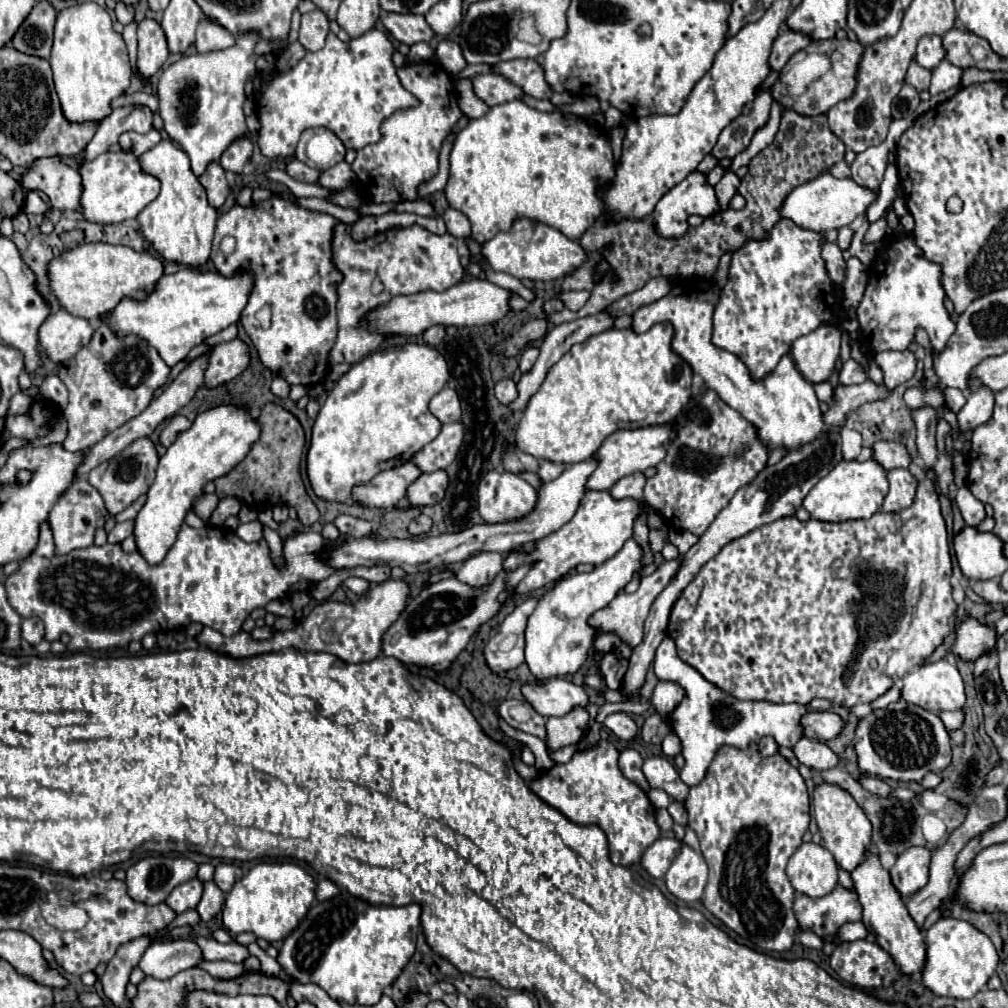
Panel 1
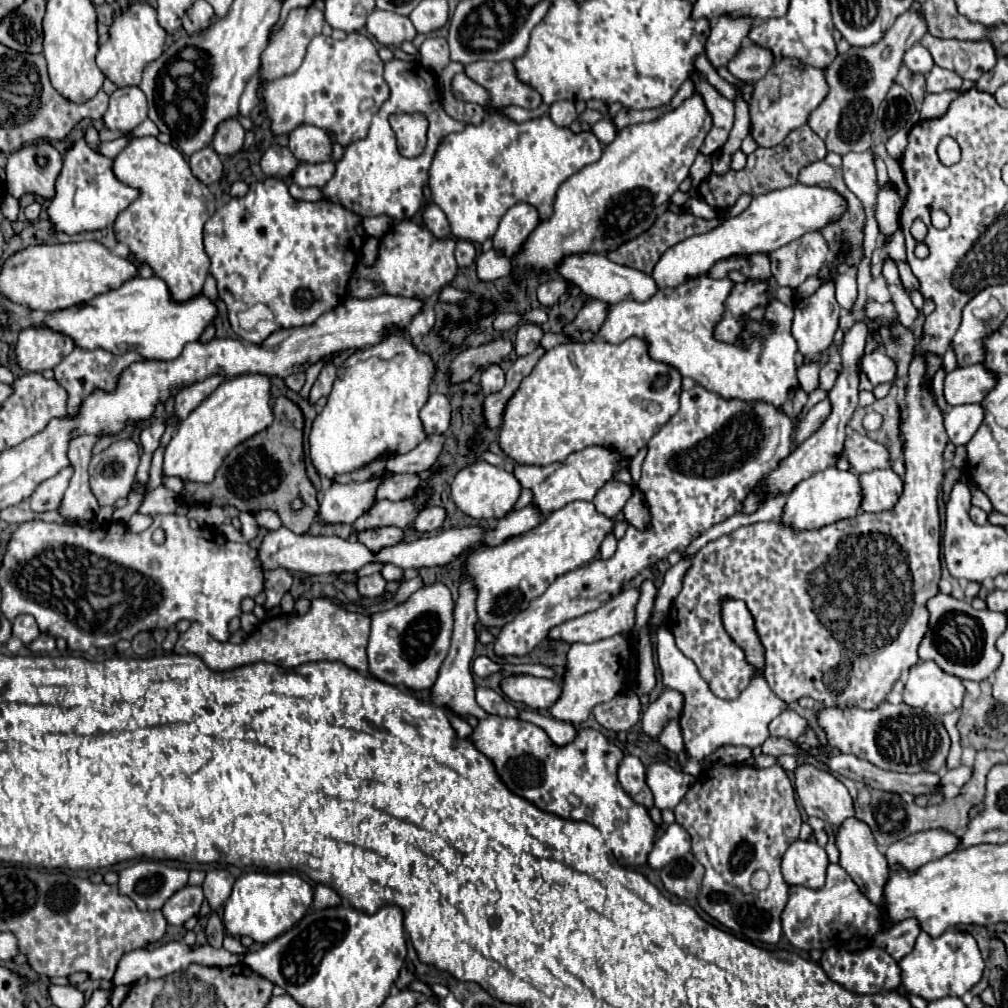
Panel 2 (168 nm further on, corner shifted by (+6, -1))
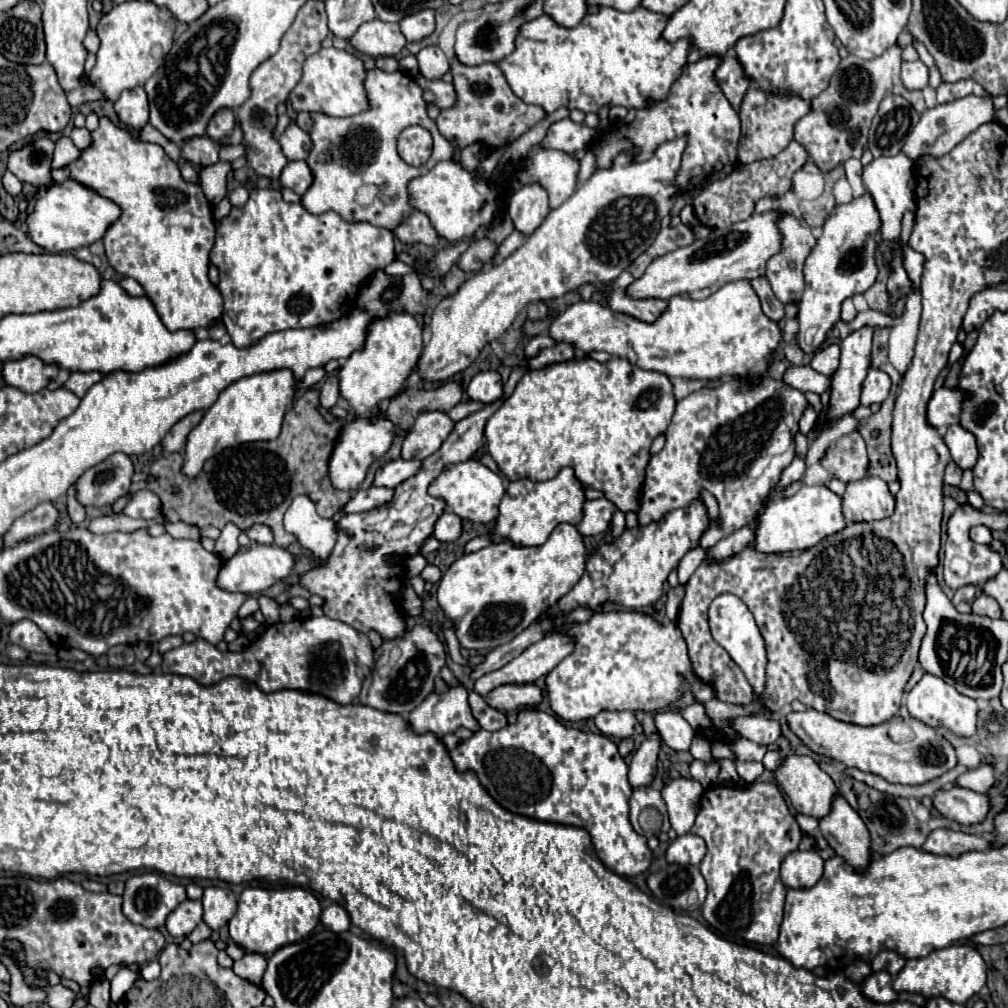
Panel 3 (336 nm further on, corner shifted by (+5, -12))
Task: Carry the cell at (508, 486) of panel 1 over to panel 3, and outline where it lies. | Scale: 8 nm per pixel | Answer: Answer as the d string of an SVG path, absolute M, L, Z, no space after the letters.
M468 459L456 465L448 465L428 487L428 493L432 497L438 497L446 501L446 505L460 515L462 519L470 519L474 523L490 523L498 517L498 505L506 493L504 479L490 471L486 465L482 465L478 459Z

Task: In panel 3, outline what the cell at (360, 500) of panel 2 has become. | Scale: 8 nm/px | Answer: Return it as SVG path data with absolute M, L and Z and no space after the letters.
M306 495L296 497L288 507L284 515L284 529L296 537L302 549L310 551L310 555L322 563L328 559L338 537L336 523L320 517Z

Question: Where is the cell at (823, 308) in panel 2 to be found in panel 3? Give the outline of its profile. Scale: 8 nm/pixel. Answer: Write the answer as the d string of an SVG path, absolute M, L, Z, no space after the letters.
M870 193L852 199L848 205L838 205L836 211L828 215L822 235L810 251L810 257L806 257L804 265L806 289L802 301L798 303L798 341L806 353L814 353L826 339L832 325L840 321L840 307L844 299L864 293L876 281L876 247L880 243L878 225L882 223Z

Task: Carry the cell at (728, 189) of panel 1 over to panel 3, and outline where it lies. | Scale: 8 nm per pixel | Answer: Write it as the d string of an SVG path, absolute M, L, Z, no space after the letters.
M732 49L726 55L722 55L722 61L716 71L718 71L718 87L728 97L732 107L738 109L750 81L744 77L744 71L742 71L740 63L736 61L736 55Z

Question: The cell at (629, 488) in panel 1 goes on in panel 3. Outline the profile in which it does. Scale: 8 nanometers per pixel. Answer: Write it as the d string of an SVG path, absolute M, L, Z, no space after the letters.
M606 497L596 499L596 501L586 501L584 505L584 515L582 521L576 525L580 535L598 535L604 533L612 521L616 507L612 501Z

